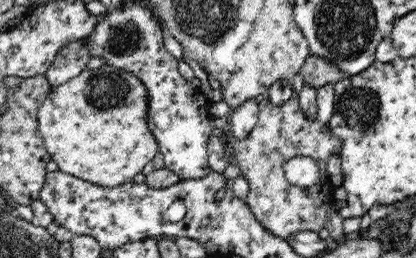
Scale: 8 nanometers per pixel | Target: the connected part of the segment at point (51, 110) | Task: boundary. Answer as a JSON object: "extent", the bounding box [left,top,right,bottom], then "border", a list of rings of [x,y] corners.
{"extent":[37,64,159,188],"border":[[[105,64],[95,70],[84,69],[70,82],[51,90],[37,120],[46,151],[58,170],[108,188],[132,183],[134,176],[159,154],[158,142],[148,130],[147,111],[148,94],[141,80]]]}

